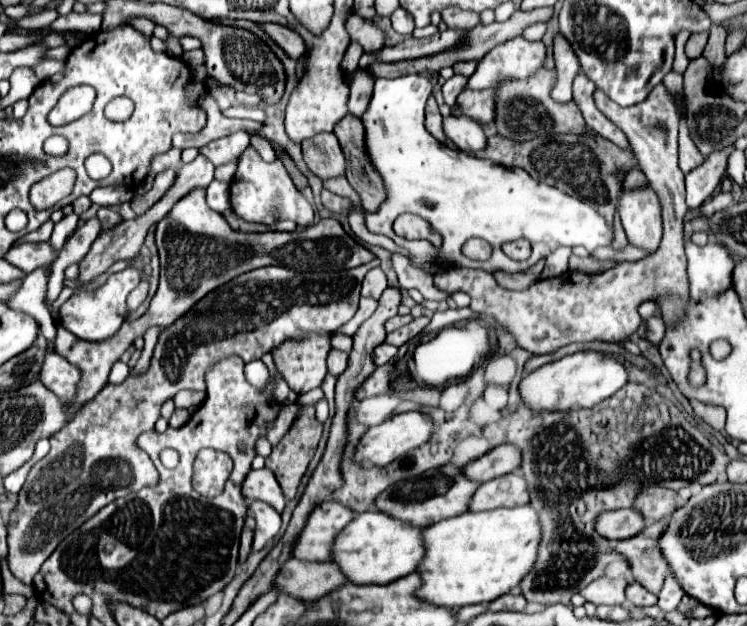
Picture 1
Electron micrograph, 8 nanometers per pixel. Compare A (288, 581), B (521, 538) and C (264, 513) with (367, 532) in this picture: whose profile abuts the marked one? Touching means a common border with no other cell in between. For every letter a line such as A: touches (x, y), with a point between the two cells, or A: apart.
A: touches (340, 570)
B: touches (422, 547)
C: apart

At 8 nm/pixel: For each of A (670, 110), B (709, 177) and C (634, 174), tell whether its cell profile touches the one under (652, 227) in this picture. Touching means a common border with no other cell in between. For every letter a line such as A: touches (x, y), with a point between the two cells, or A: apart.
A: touches (661, 217)
B: apart
C: touches (635, 188)

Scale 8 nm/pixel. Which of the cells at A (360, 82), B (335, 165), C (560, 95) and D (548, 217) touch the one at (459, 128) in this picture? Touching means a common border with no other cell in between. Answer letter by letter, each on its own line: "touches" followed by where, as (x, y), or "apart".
A: apart
B: apart
C: apart
D: touches (462, 150)

